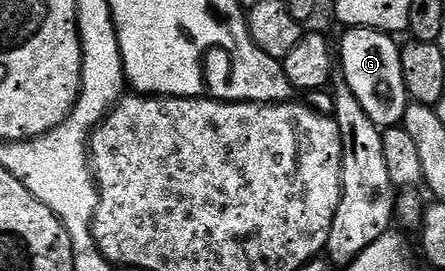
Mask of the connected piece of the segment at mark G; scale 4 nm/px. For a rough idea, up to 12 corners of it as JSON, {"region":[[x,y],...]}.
{"region":[[351,28],[339,68],[378,128],[398,127],[411,103],[401,44]]}

